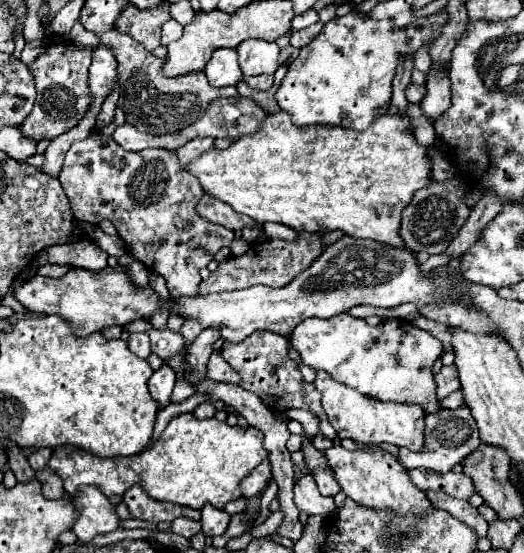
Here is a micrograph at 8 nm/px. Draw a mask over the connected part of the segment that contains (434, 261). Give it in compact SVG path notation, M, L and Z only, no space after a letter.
M444 253L438 255L428 255L426 260L421 259L421 269L423 269L423 273L428 273L441 265L447 265L449 261L449 256Z

